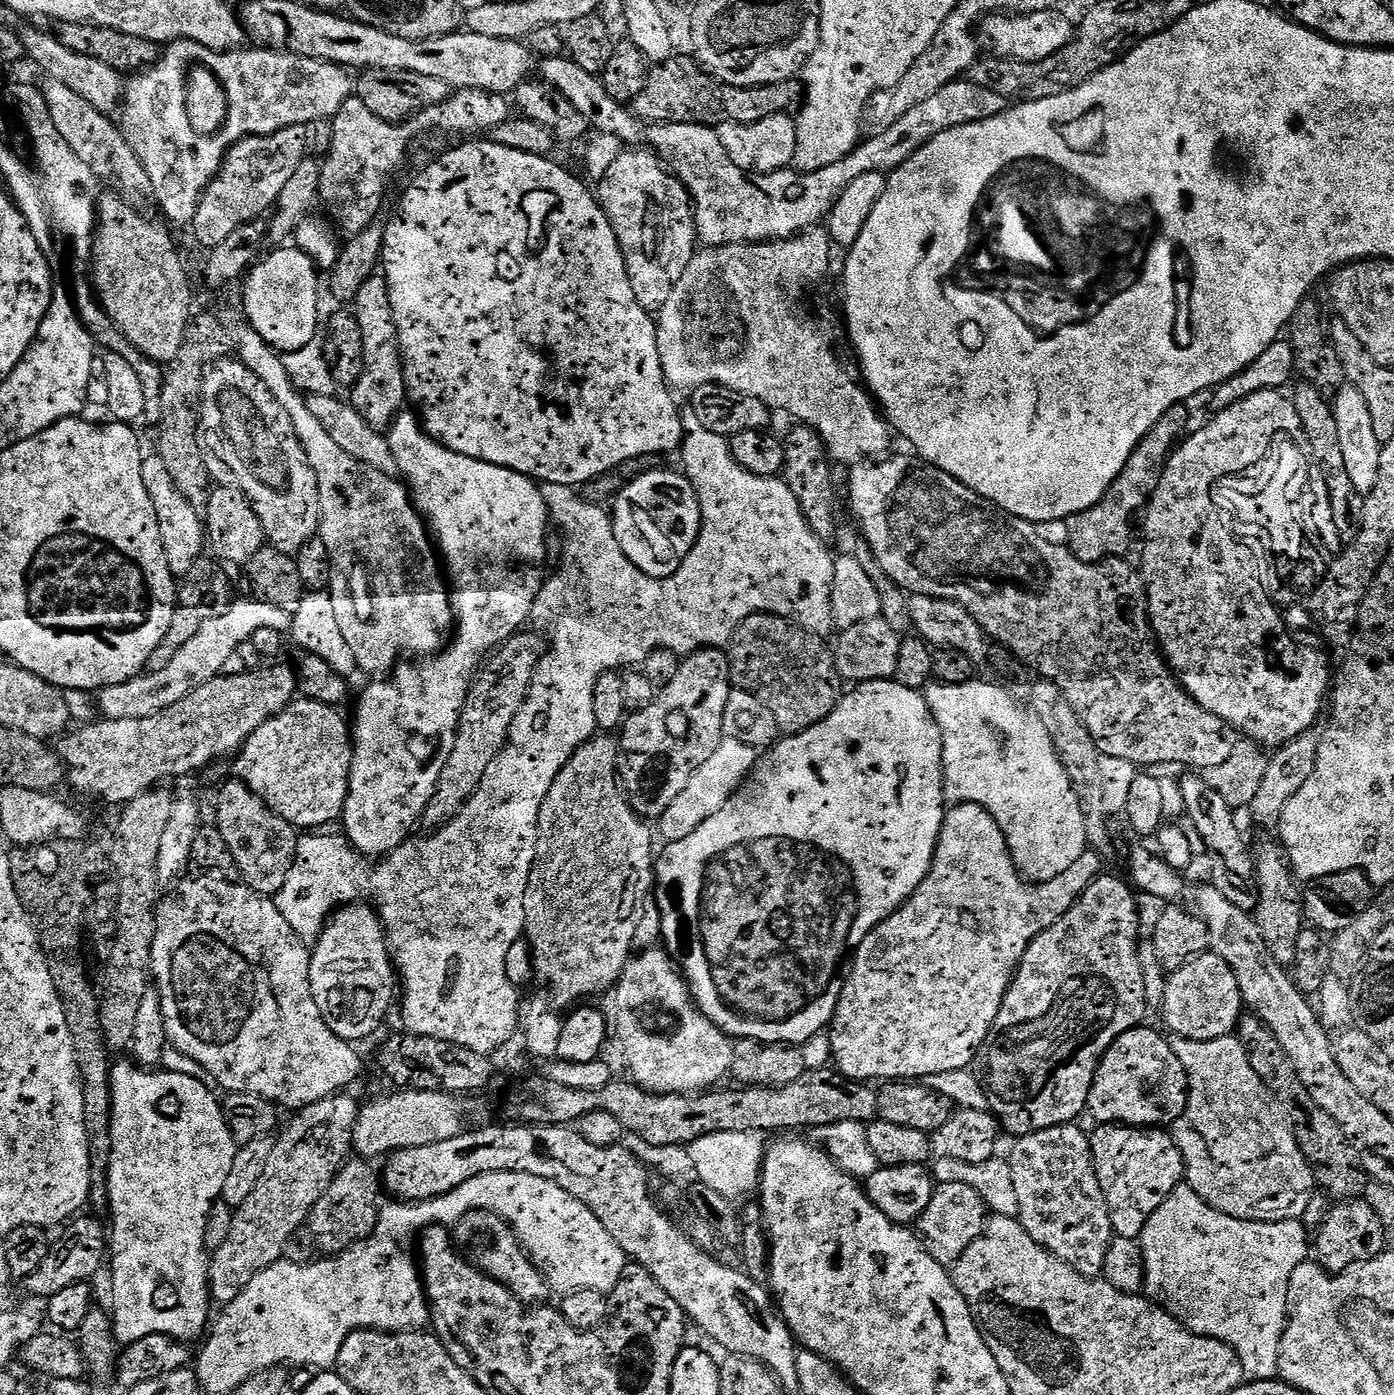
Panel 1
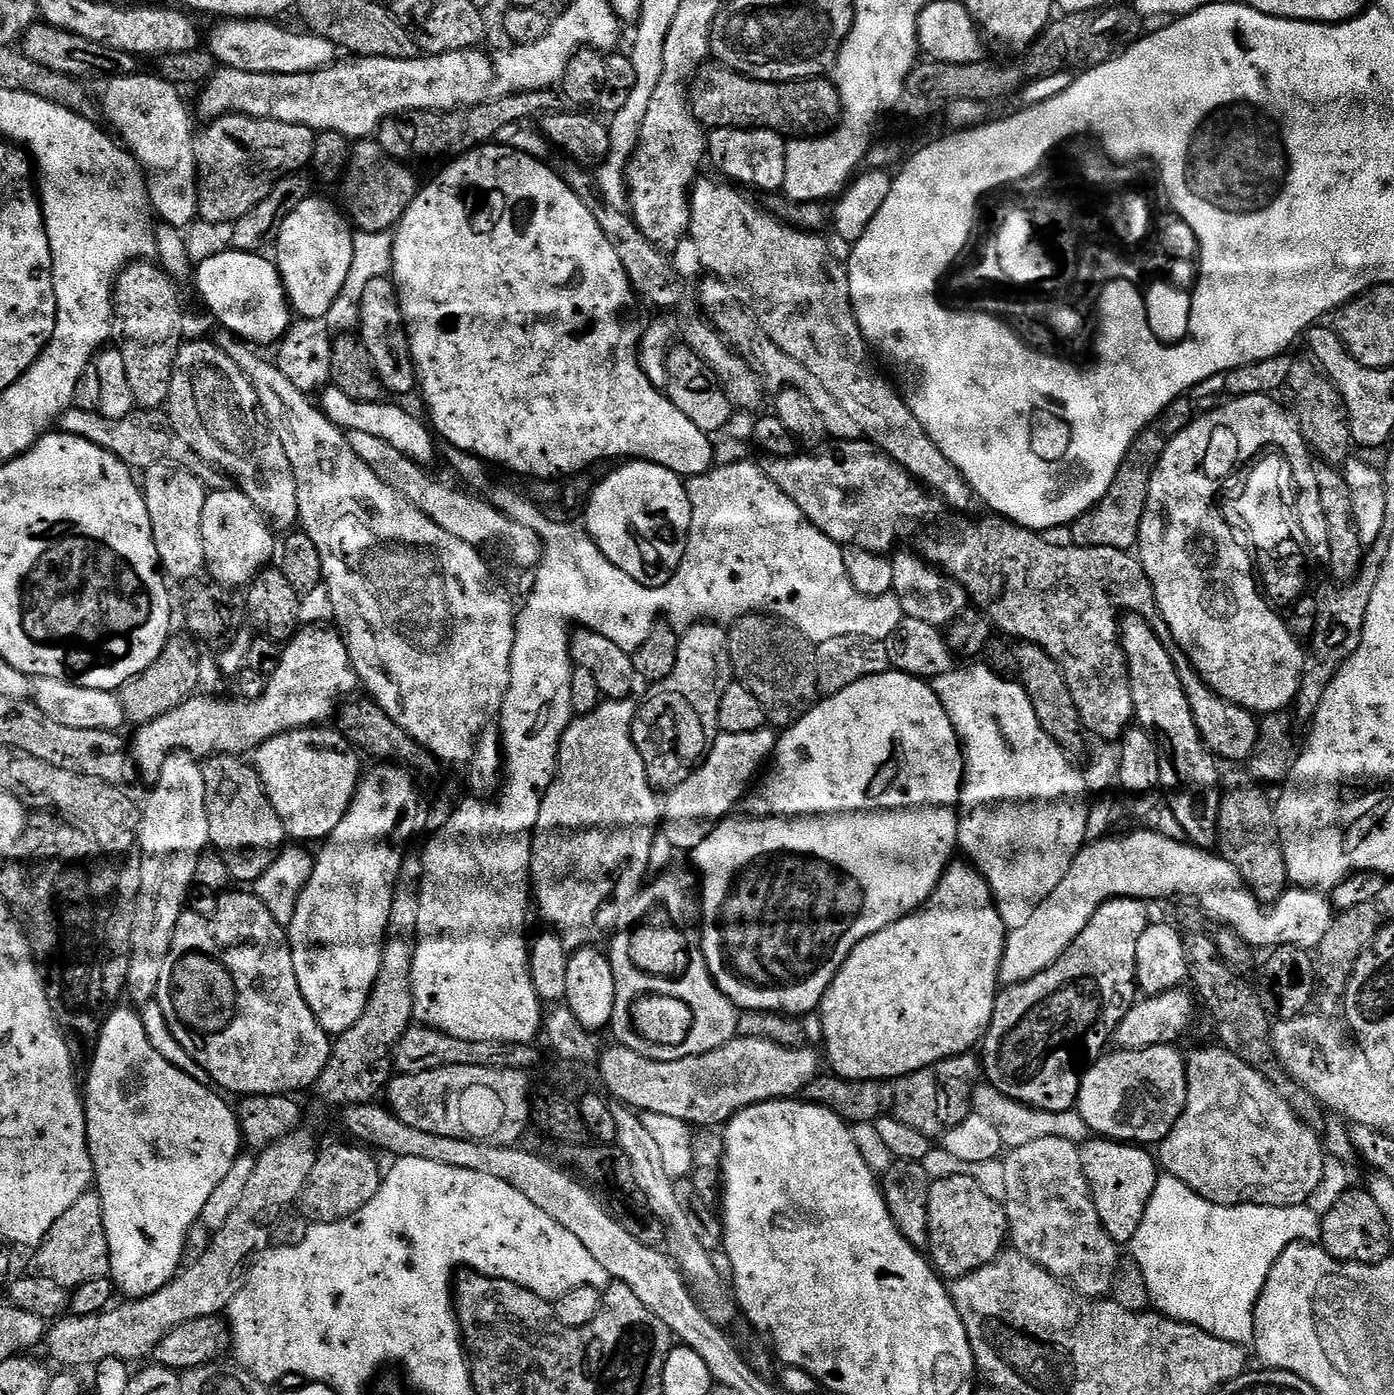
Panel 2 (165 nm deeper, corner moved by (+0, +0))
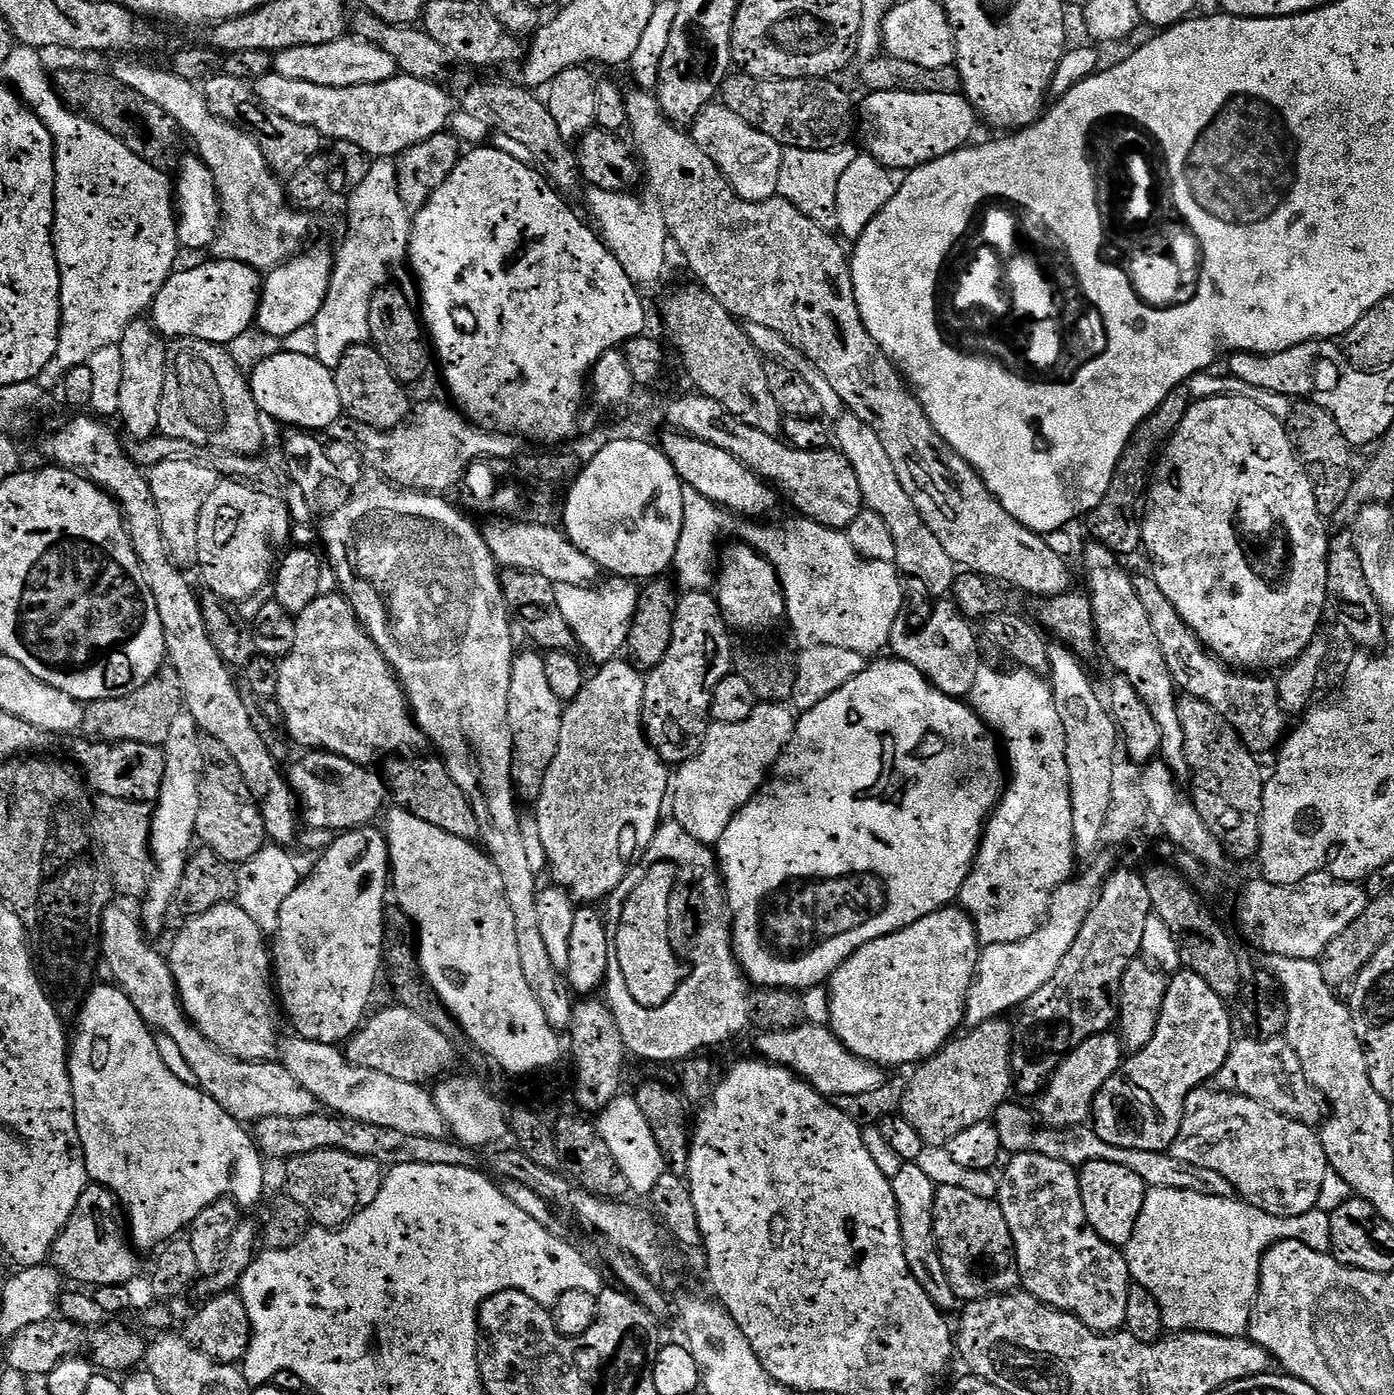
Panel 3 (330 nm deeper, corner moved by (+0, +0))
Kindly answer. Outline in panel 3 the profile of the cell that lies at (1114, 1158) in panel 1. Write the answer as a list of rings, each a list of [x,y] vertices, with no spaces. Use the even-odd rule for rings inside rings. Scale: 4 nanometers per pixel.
[[[1106,1160],[1086,1162],[1079,1169],[1079,1174],[1088,1224],[1106,1242],[1110,1242],[1115,1248],[1123,1249],[1134,1234],[1138,1214],[1142,1214],[1144,1200],[1150,1191],[1148,1185],[1127,1165]]]

